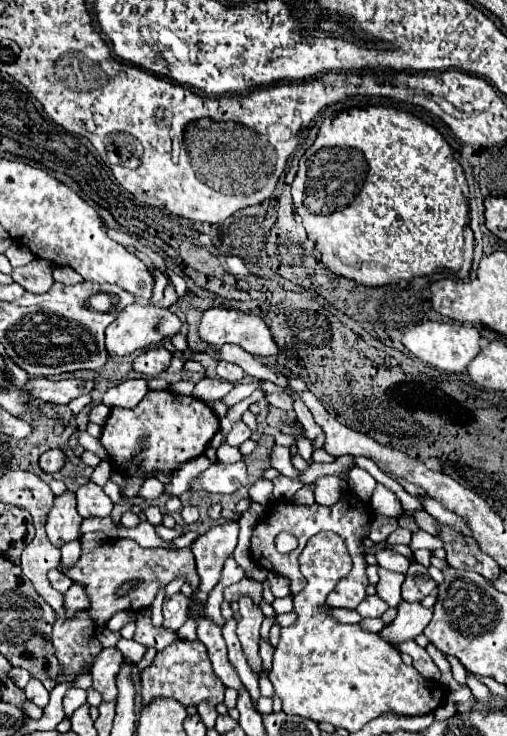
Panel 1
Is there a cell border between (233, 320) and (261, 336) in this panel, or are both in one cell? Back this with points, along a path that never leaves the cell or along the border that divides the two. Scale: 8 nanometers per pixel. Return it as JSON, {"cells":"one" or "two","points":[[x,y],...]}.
{"cells":"one","points":[[247,328]]}

